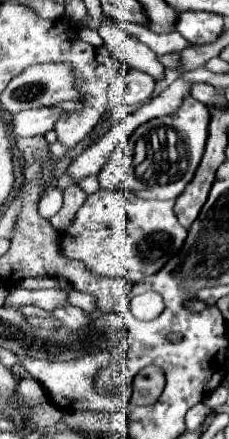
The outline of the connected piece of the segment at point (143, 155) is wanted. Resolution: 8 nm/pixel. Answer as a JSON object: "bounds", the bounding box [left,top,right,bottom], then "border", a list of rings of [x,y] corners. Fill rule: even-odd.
{"bounds":[99,95,207,199],"border":[[[191,95],[183,97],[181,107],[163,117],[139,125],[125,147],[117,147],[99,173],[103,189],[127,189],[145,199],[177,199],[201,161],[207,141],[207,107]],[[151,171],[151,173],[147,173]]]}

